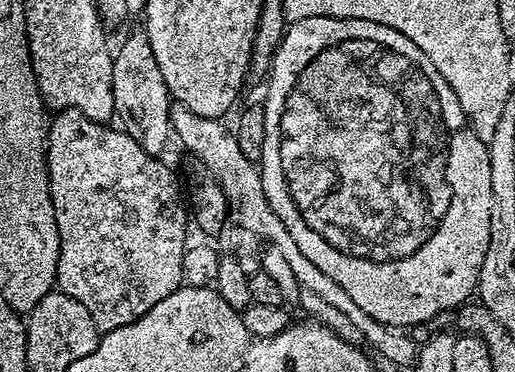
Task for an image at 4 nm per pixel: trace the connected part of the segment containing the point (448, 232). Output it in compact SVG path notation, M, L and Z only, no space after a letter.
M311 16L307 20L288 23L283 40L273 57L273 64L269 67L268 82L269 87L266 88L265 99L263 99L266 132L263 140L263 156L259 163L263 192L267 192L267 200L275 212L275 216L279 216L279 220L287 228L287 232L291 232L291 240L295 240L295 244L299 244L299 252L303 252L303 256L307 256L307 260L311 260L311 264L315 264L315 268L319 268L319 272L327 272L327 276L331 276L331 280L335 280L335 284L339 284L339 288L343 288L343 292L347 292L347 296L351 296L351 300L355 300L355 304L359 304L359 308L363 308L363 312L367 312L367 316L379 320L390 328L417 326L420 322L431 321L436 314L441 314L444 310L453 312L458 306L468 303L474 297L477 289L477 277L480 265L483 264L483 258L487 255L488 238L490 237L491 160L489 159L489 147L479 140L479 136L475 136L468 120L463 116L463 108L459 108L459 100L455 96L455 92L451 92L451 84L447 84L447 80L443 80L443 76L437 71L435 64L431 64L431 60L427 60L427 52L423 52L423 48L419 48L411 40L407 40L407 36L403 36L403 32L395 32L395 28L387 28L383 24L375 24L371 20Z

